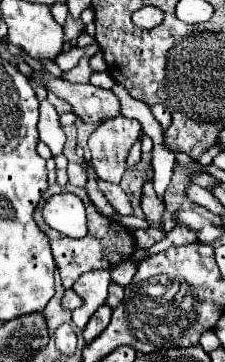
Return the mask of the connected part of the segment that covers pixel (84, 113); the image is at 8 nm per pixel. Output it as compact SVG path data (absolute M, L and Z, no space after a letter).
M47 70L33 72L31 76L37 84L67 100L73 106L73 112L85 124L99 124L105 118L113 118L115 114L119 114L119 98L111 90L103 90L91 84L71 84L63 78L49 74Z

